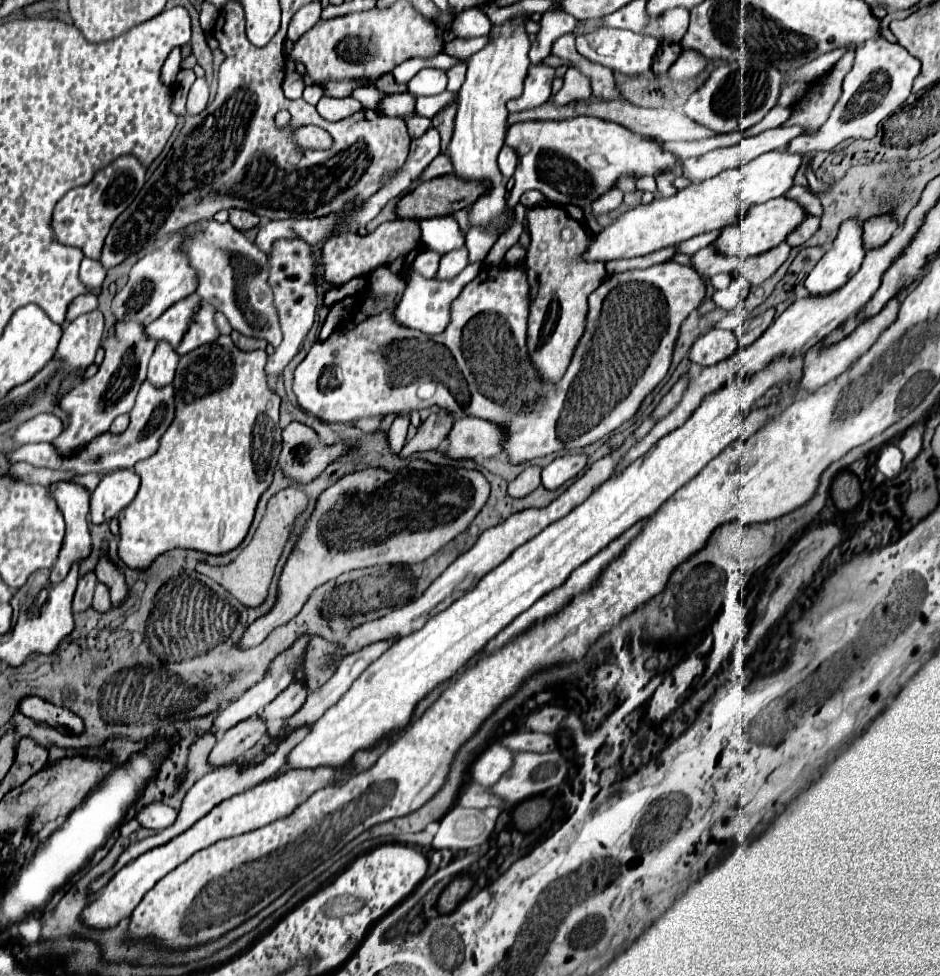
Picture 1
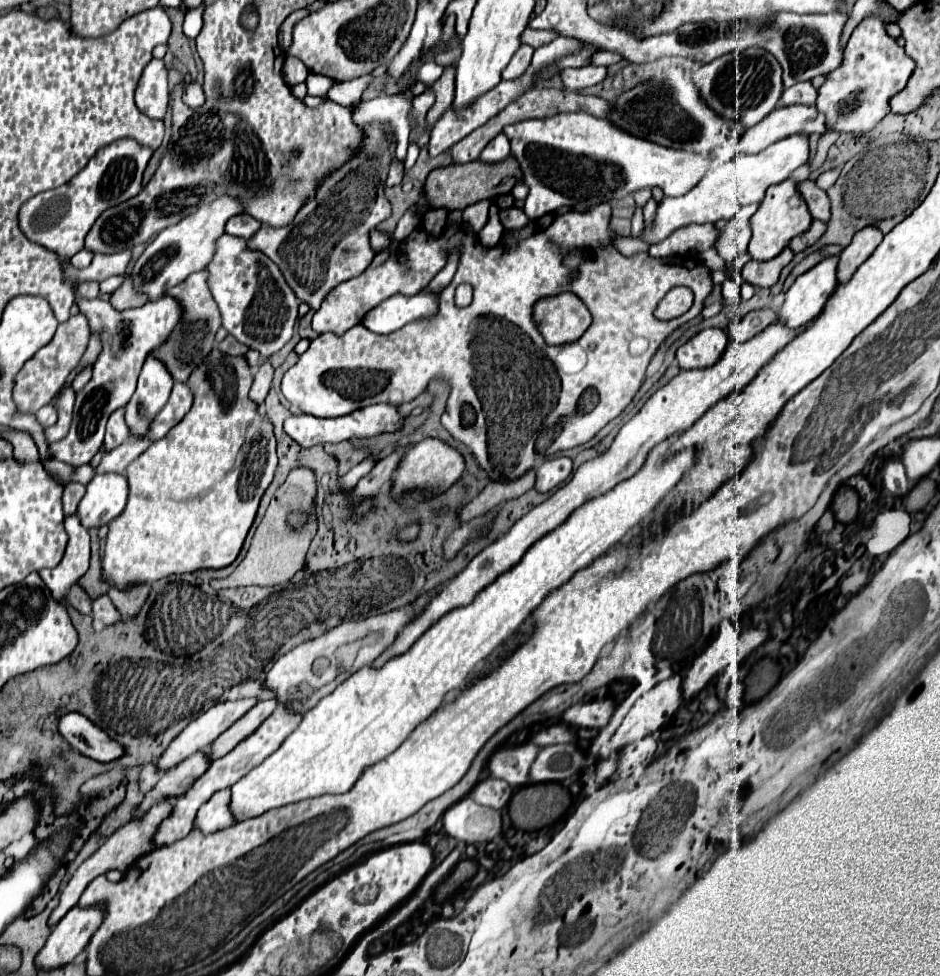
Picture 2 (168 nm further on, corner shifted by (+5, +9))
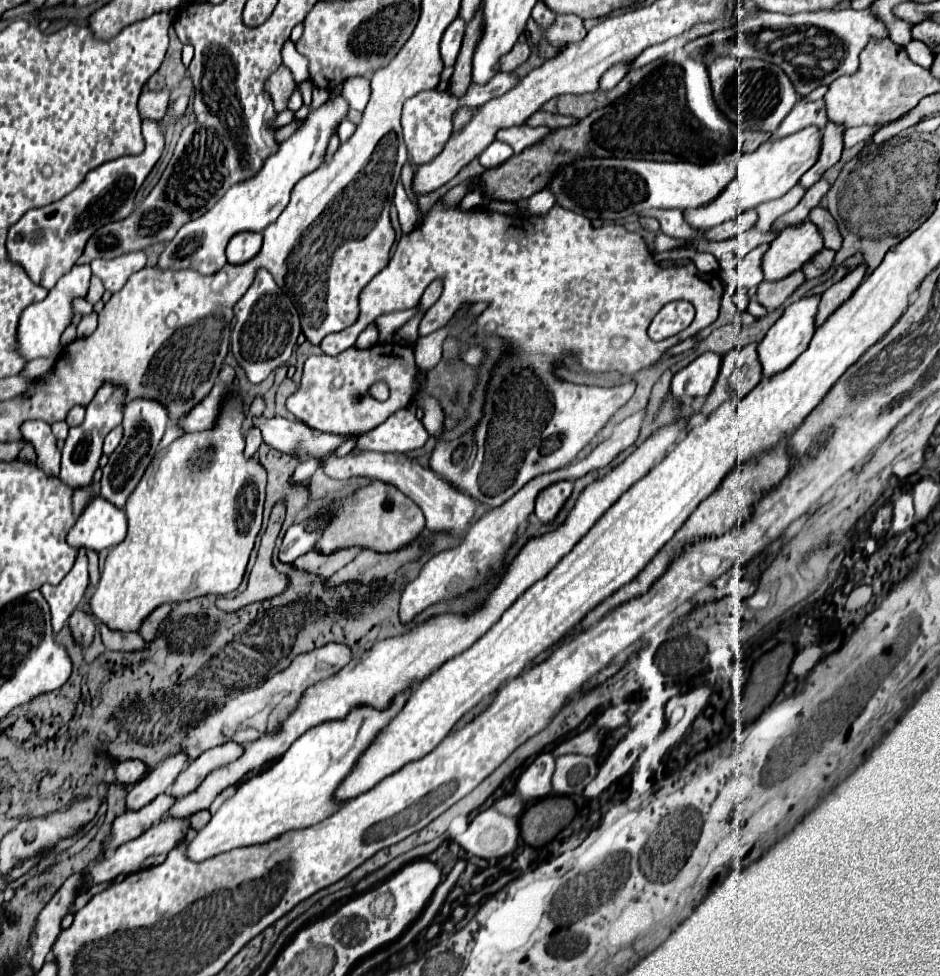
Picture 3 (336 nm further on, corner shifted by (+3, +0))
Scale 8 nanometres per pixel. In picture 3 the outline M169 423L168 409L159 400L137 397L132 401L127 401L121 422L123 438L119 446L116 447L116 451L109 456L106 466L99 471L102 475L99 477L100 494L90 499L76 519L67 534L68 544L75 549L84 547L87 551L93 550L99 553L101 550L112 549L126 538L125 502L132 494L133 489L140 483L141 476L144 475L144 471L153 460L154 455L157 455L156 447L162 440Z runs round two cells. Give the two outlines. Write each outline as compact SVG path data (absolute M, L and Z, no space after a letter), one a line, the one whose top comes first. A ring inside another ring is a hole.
M137 397L132 401L127 401L121 422L123 438L119 446L116 447L116 451L109 456L106 466L99 471L102 475L99 477L101 484L99 495L115 504L116 507L125 509L125 502L132 494L133 489L140 483L141 476L144 475L144 471L153 460L154 455L157 455L156 447L162 440L169 423L168 409L159 400Z
M95 495L68 532L67 541L75 549L84 547L87 551L99 553L120 544L126 535L125 509L116 507L101 495Z

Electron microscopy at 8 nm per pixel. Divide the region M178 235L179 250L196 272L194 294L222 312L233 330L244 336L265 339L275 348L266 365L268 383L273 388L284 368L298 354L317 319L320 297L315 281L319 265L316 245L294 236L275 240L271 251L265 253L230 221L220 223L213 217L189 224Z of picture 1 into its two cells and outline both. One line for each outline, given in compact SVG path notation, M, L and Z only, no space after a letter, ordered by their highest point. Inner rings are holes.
M213 217L189 224L178 235L179 250L187 256L196 272L197 289L194 294L215 307L216 311L222 312L233 330L244 336L265 339L273 347L279 347L282 331L274 305L274 294L267 283L268 253L259 250L230 221L220 223Z
M294 236L275 240L268 253L267 283L274 294L274 305L282 331L282 341L279 347L274 347L275 352L268 357L266 365L268 383L272 388L276 385L284 368L298 354L304 338L309 334L317 319L320 297L317 290L318 283L315 281L315 271L318 268L319 259L316 258L315 251L316 245L308 244L303 238Z

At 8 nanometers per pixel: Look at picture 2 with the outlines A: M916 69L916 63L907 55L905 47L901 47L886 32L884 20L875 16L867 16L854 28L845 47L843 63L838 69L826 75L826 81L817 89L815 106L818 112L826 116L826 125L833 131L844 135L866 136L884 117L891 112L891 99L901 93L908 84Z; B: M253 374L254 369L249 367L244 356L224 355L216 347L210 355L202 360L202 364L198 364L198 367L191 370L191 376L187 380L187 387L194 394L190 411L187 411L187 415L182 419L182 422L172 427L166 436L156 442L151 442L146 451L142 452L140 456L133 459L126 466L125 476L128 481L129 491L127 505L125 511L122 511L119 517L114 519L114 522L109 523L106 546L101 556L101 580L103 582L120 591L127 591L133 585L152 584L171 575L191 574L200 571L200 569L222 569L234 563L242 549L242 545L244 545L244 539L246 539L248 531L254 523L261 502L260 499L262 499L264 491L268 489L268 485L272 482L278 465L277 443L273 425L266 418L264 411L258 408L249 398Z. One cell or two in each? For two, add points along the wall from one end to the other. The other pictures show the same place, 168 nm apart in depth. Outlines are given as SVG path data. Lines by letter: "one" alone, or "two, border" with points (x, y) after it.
A: one
B: one

